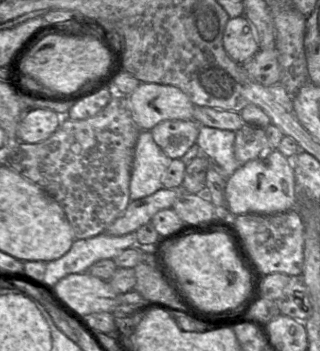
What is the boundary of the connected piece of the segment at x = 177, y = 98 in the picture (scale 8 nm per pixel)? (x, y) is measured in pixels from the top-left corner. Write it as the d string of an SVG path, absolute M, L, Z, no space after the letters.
M141 83L128 98L133 119L141 131L151 131L166 120L193 120L195 105L177 87Z

